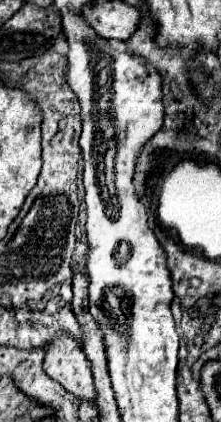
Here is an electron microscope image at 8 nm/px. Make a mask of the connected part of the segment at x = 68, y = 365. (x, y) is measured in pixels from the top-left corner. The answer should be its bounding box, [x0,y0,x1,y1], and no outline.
[44,338,96,402]

